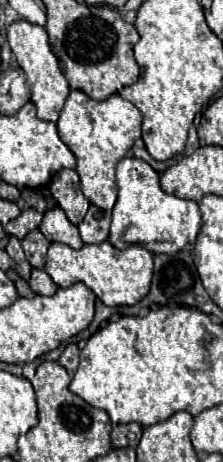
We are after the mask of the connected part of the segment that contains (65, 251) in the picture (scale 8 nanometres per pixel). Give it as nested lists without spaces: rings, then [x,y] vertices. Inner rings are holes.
[[[108,241],[100,245],[82,245],[80,249],[72,249],[64,243],[52,243],[46,255],[44,269],[58,287],[84,283],[108,307],[136,305],[150,291],[152,253],[140,245],[132,245],[120,251],[112,247]]]

